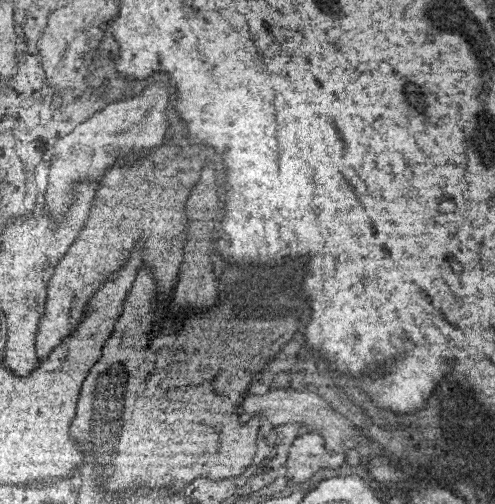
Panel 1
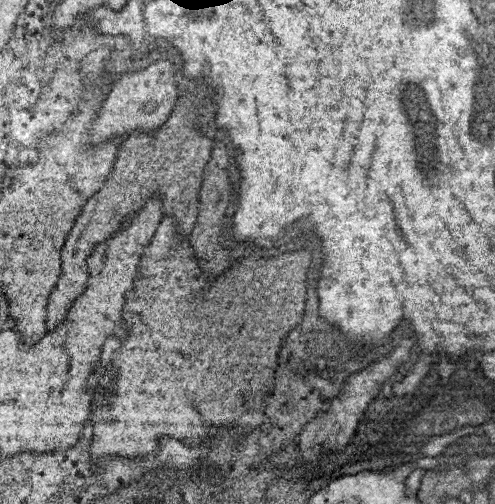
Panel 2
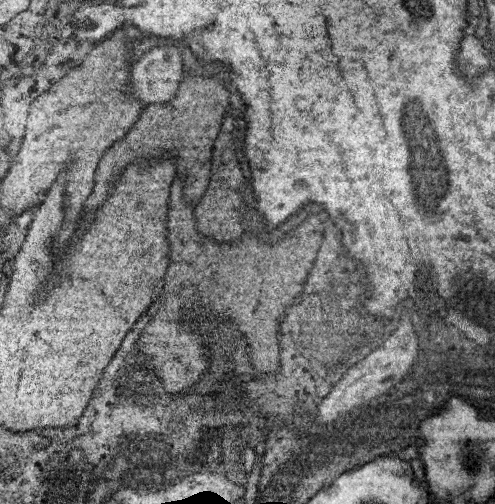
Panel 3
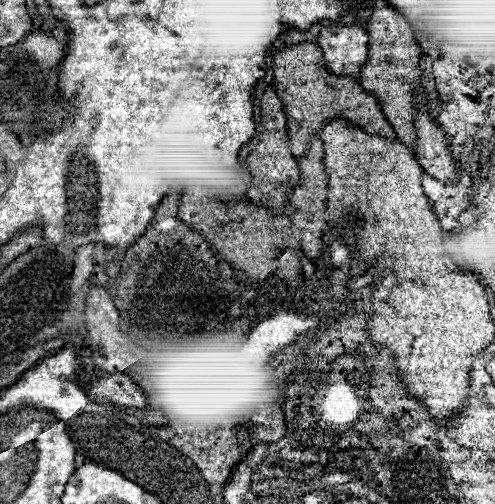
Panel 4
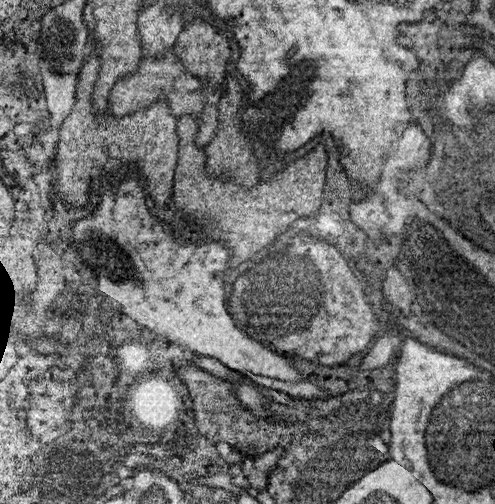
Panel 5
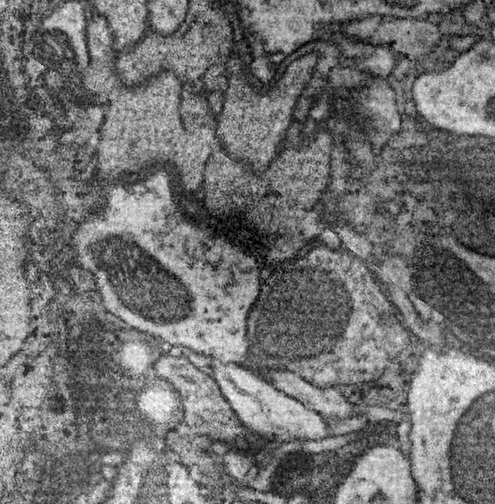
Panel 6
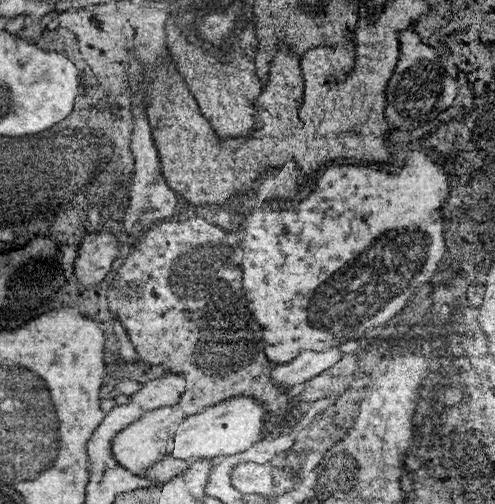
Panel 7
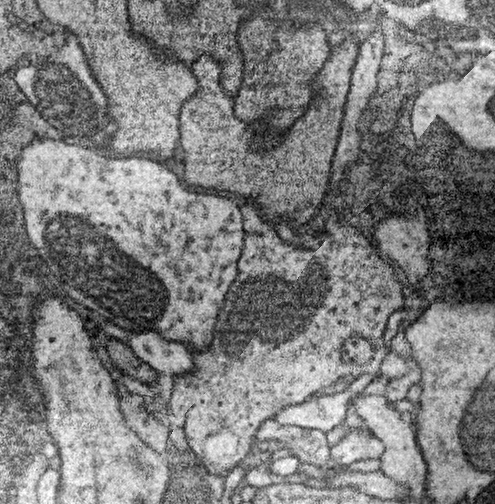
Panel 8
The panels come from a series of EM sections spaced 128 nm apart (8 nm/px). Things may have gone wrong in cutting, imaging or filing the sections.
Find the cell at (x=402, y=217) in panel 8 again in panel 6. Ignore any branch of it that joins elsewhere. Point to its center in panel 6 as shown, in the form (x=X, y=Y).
(x=392, y=269)

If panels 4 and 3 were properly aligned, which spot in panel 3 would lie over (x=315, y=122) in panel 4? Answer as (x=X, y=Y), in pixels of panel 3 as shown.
(x=192, y=132)

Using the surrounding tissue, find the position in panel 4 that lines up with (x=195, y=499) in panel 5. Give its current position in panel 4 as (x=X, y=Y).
(x=299, y=500)

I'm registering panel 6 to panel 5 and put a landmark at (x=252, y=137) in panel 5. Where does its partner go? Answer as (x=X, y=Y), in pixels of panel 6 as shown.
(x=251, y=137)

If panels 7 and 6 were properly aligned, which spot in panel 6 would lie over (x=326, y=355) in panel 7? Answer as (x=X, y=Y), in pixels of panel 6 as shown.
(x=176, y=348)

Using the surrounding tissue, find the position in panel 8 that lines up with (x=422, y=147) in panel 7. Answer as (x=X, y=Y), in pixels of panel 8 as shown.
(x=57, y=144)

